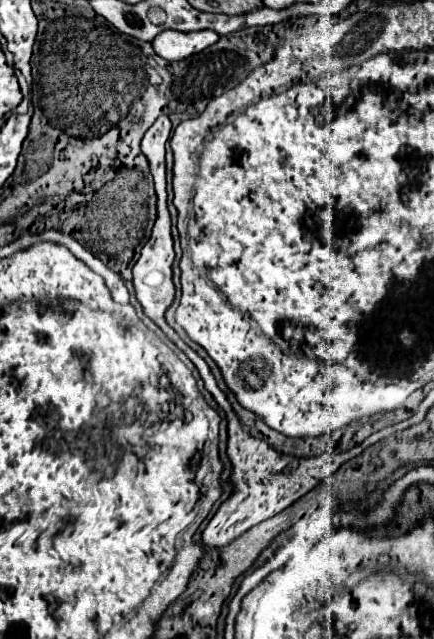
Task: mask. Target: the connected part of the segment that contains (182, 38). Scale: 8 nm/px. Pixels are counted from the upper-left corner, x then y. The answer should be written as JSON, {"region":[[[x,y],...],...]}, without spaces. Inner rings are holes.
{"region":[[[163,31],[163,35],[155,37],[153,49],[159,57],[167,61],[181,61],[189,55],[201,53],[205,47],[219,41],[219,35],[215,31],[195,31],[195,33],[175,33],[175,31]]]}

